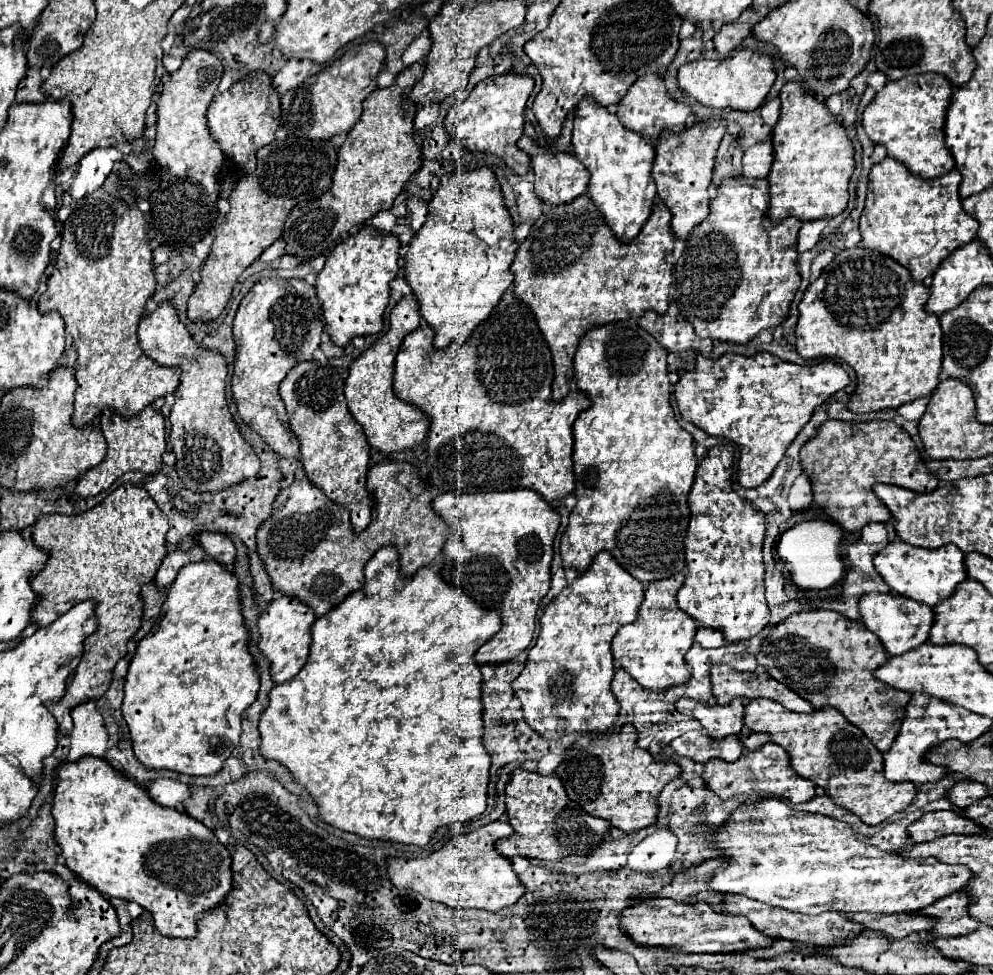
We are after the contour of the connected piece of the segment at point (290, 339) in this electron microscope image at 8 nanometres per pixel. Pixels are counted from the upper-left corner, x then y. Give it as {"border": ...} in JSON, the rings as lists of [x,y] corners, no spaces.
{"border":[[[259,278],[241,300],[235,314],[233,336],[237,358],[231,378],[233,400],[237,402],[241,418],[283,458],[295,458],[300,445],[289,426],[289,416],[279,396],[279,384],[297,362],[313,360],[313,352],[321,342],[321,332],[319,298],[315,288],[301,278]]]}

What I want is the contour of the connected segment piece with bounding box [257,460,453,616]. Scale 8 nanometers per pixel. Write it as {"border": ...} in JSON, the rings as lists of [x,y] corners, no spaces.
{"border":[[[379,462],[369,468],[367,476],[367,488],[373,498],[373,518],[369,526],[363,532],[353,532],[349,514],[343,506],[329,500],[317,486],[313,486],[307,478],[295,480],[289,488],[283,488],[273,504],[273,512],[267,518],[267,522],[259,528],[257,534],[257,552],[265,562],[267,574],[271,576],[275,592],[297,596],[301,602],[311,606],[317,616],[327,614],[335,604],[341,604],[351,592],[359,590],[363,586],[363,568],[367,560],[387,544],[395,544],[401,556],[401,574],[413,576],[419,568],[425,564],[431,564],[431,560],[443,550],[445,540],[453,532],[447,522],[435,514],[431,508],[433,502],[433,490],[419,478],[419,472],[415,466],[407,462]]]}

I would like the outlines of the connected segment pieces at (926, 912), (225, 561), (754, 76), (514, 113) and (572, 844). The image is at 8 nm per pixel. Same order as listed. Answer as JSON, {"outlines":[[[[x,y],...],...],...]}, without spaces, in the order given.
{"outlines":[[[[955,892],[923,910],[917,910],[921,916],[931,916],[937,924],[931,928],[933,936],[959,936],[975,930],[977,922],[967,914],[967,894]]],[[[203,532],[199,536],[199,542],[203,546],[203,550],[207,552],[207,556],[211,556],[213,560],[219,560],[219,564],[229,566],[235,560],[235,546],[231,542],[231,538],[223,532]]],[[[741,50],[729,58],[723,60],[693,60],[687,62],[679,68],[677,82],[679,88],[689,96],[695,98],[697,102],[711,106],[711,108],[735,108],[743,112],[757,110],[763,102],[765,96],[769,94],[773,82],[777,78],[773,58],[767,52],[751,52],[751,50]]],[[[507,72],[507,74],[501,74],[501,76],[489,76],[485,80],[481,80],[473,90],[471,94],[463,100],[463,102],[455,102],[445,118],[445,130],[459,138],[469,150],[483,150],[483,152],[491,152],[495,156],[499,156],[509,168],[513,168],[517,174],[525,174],[529,170],[529,162],[531,158],[517,146],[517,140],[523,136],[523,110],[525,110],[525,104],[527,104],[527,98],[533,90],[533,78],[527,76],[527,74],[513,74],[513,72]]],[[[517,768],[505,786],[505,796],[513,834],[499,840],[495,848],[507,858],[523,856],[549,862],[563,860],[571,864],[583,864],[583,860],[587,860],[587,856],[609,834],[609,822],[589,816],[585,810],[581,810],[581,806],[575,806],[575,802],[567,798],[557,776],[541,776],[537,772]]]]}

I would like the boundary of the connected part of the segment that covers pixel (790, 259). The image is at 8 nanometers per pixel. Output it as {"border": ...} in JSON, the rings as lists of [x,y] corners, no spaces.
{"border":[[[729,176],[719,184],[717,196],[709,204],[709,216],[689,234],[681,258],[675,262],[675,280],[669,294],[679,308],[679,314],[693,324],[695,334],[699,334],[701,338],[717,338],[735,344],[747,344],[761,330],[779,326],[787,318],[793,296],[801,284],[797,268],[797,232],[803,220],[785,218],[783,222],[773,222],[767,216],[769,182],[765,178],[755,186],[745,182],[759,180],[751,180],[745,176]]]}

